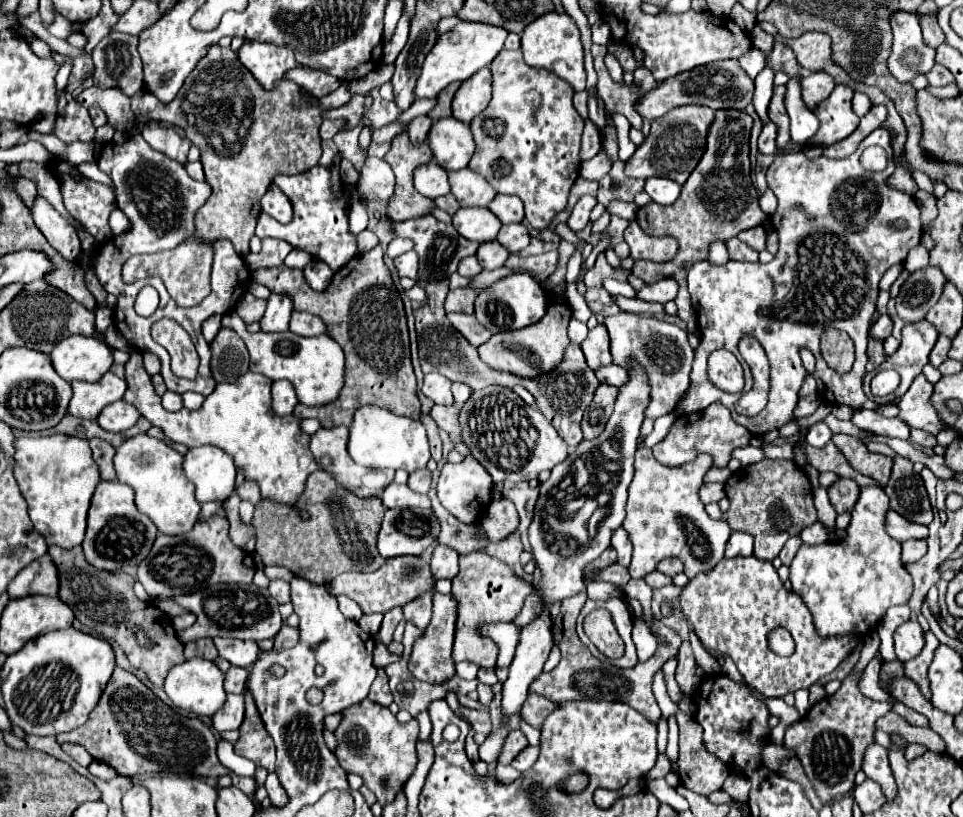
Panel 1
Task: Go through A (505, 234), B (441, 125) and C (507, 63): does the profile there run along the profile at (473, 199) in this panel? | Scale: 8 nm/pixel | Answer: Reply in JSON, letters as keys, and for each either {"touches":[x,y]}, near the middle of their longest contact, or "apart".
{"A":"apart","B":{"touches":[457,170]},"C":{"touches":[483,178]}}

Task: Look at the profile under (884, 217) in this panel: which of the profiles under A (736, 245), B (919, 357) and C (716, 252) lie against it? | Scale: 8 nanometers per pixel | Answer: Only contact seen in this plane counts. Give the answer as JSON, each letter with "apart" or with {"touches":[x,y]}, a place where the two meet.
{"A":{"touches":[743,261]},"B":{"touches":[865,393]},"C":{"touches":[716,264]}}

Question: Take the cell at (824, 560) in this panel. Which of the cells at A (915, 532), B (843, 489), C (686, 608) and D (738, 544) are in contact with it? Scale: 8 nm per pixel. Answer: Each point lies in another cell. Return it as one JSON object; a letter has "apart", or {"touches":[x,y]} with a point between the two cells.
{"A":{"touches":[887,531]},"B":{"touches":[857,500]},"C":{"touches":[813,619]},"D":"apart"}

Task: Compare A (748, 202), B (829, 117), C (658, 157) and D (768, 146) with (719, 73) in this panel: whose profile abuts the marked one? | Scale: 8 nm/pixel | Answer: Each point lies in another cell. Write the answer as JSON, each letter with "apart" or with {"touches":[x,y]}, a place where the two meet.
{"A":{"touches":[730,108]},"B":"apart","C":{"touches":[686,105]},"D":"apart"}

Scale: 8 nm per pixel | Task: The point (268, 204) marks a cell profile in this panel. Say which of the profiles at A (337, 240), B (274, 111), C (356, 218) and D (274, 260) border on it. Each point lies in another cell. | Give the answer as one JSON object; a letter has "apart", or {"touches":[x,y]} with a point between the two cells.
{"A":{"touches":[289,202]},"B":{"touches":[261,198]},"C":"apart","D":"apart"}

